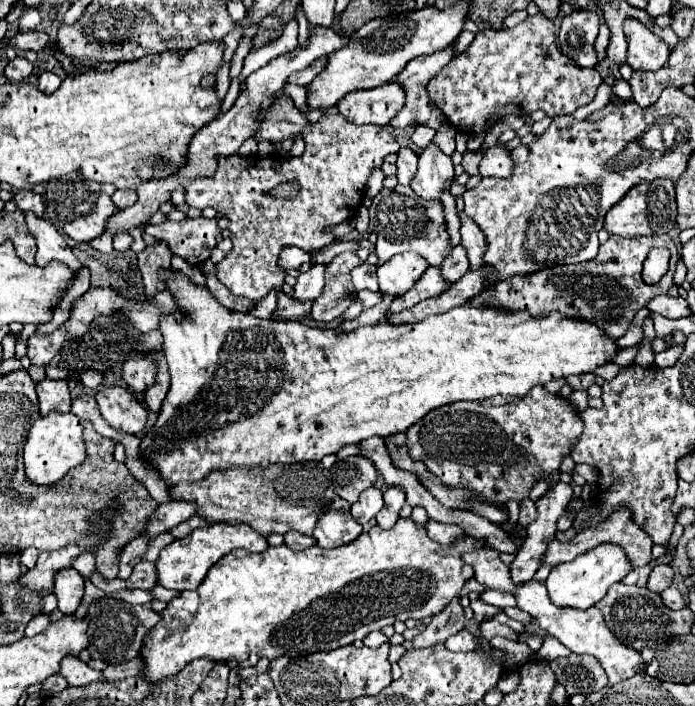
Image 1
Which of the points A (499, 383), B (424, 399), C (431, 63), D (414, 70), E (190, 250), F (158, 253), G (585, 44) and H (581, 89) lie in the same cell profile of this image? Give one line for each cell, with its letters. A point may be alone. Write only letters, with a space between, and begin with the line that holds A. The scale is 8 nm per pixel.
A B
C D
E
F
G
H

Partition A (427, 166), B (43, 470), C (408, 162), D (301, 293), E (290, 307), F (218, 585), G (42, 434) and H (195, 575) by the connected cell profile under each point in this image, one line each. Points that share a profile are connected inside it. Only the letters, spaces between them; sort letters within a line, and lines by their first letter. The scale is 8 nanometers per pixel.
A
B G
C
D
E
F
H

